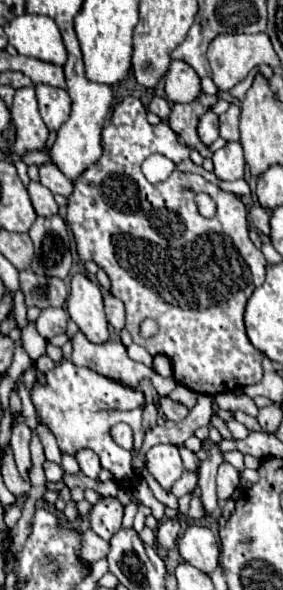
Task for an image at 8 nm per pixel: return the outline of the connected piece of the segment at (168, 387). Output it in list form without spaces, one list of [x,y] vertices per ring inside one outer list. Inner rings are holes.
[[[78,331],[78,333],[72,337],[72,347],[74,347],[74,351],[72,351],[72,357],[70,357],[70,359],[72,359],[76,365],[88,367],[88,369],[92,369],[92,371],[96,371],[96,373],[102,373],[102,375],[106,375],[106,377],[110,377],[110,379],[116,379],[116,381],[120,381],[120,383],[124,383],[124,385],[128,385],[128,387],[136,387],[142,377],[151,379],[153,385],[157,387],[157,393],[160,396],[168,396],[176,387],[176,382],[173,377],[164,378],[153,372],[150,367],[132,361],[132,359],[128,357],[128,353],[126,353],[126,347],[124,347],[120,341],[112,341],[112,339],[110,339],[110,341],[106,341],[106,343],[96,345],[96,343],[90,343],[82,331]]]

